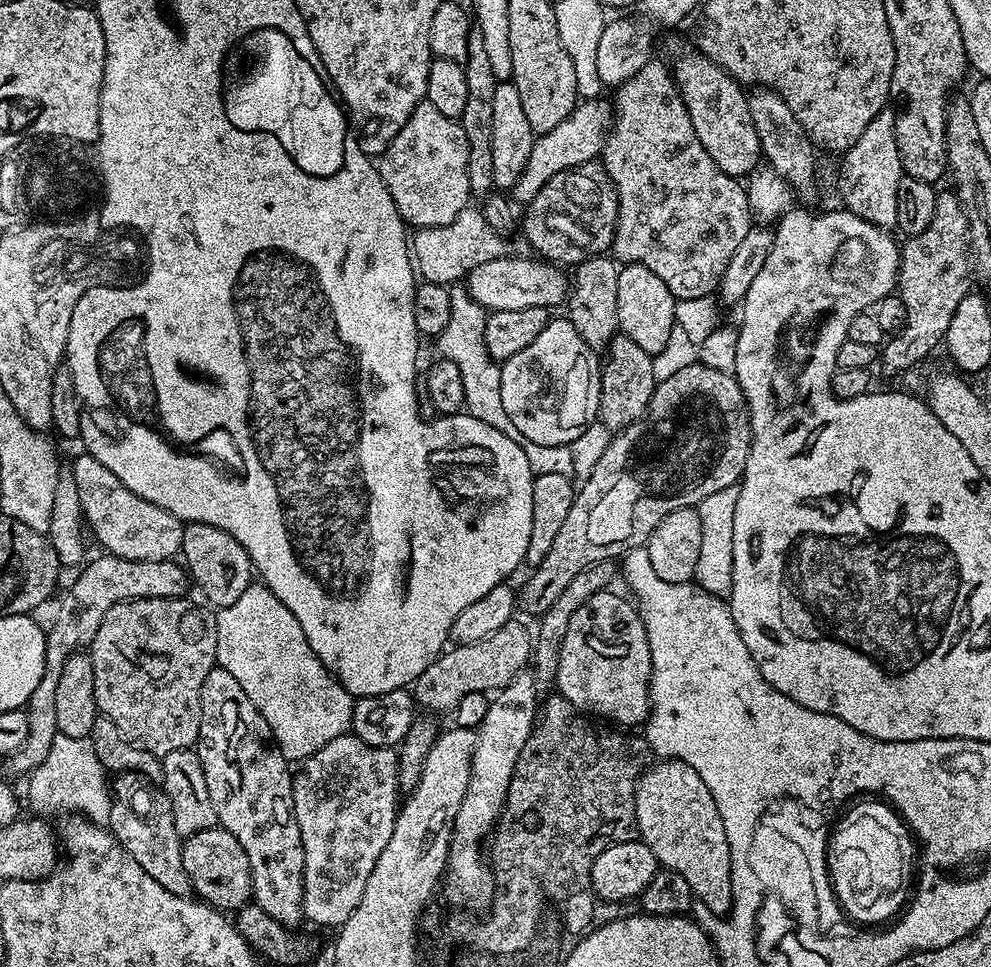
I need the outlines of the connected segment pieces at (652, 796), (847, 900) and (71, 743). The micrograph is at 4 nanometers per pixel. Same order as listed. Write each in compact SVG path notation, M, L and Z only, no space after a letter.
M664 758L656 763L645 768L636 783L636 831L639 839L654 850L657 865L686 878L693 897L699 903L701 900L712 914L727 913L732 906L732 863L730 842L718 806L714 806L706 782L702 782L686 762Z
M873 801L862 802L856 806L851 805L845 811L846 816L841 815L837 819L826 842L828 843L826 862L829 866L832 890L845 915L854 918L854 922L862 926L878 926L887 923L886 920L890 917L893 919L899 913L898 908L905 905L906 892L911 878L912 881L914 878L912 860L916 846L911 831L894 808L883 801Z
M57 733L46 758L32 770L28 779L28 796L38 809L79 815L100 827L108 824L112 805L111 785L107 769L94 751L91 737L71 738Z

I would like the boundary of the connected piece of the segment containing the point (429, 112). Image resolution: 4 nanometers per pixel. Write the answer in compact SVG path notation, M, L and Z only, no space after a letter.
M427 102L419 104L410 114L406 126L398 130L394 142L379 157L378 167L382 182L386 182L386 190L390 190L390 198L394 198L394 206L398 206L398 214L405 225L413 229L438 228L454 222L464 208L469 207L470 193L466 178L466 158L468 143L459 120L452 120L446 114Z

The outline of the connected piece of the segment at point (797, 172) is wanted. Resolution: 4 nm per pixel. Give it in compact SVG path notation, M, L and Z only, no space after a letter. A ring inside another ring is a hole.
M757 87L756 93L748 96L750 118L754 118L754 130L758 130L758 142L763 159L768 160L767 167L771 171L783 176L787 184L791 185L797 197L805 196L812 200L816 196L816 152L811 138L804 132L798 118L782 102L780 93L771 88ZM816 151L816 152L815 152Z

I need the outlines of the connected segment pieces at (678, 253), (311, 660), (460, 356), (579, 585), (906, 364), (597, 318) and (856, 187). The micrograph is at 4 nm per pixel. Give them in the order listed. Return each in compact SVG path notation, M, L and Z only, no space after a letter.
M650 62L642 66L630 82L615 89L614 96L614 123L602 153L603 171L620 199L611 255L621 265L641 264L646 270L654 270L677 301L711 297L719 289L721 276L742 238L754 227L748 197L736 193L737 181L727 176L698 142L694 122L690 122L668 64Z
M252 583L249 588L242 590L234 606L219 609L215 617L218 630L216 663L234 674L238 686L246 690L246 698L250 698L258 714L266 718L266 726L270 726L270 734L276 739L285 760L303 762L322 750L326 742L349 735L354 697L336 681L328 667L316 657L314 650L310 650L310 642L306 642L306 634L302 634L298 618L294 618L294 614L290 614L290 610L278 602L276 595L264 583Z
M457 282L450 288L450 322L446 322L446 330L442 330L440 336L435 337L434 344L443 359L454 362L458 366L458 374L462 374L462 390L464 391L464 408L467 415L478 418L478 422L486 422L486 426L494 426L494 430L502 430L506 438L514 438L518 446L526 454L533 473L536 476L542 474L562 474L574 477L573 455L569 445L538 446L538 442L530 442L522 430L510 422L510 414L506 414L502 407L502 390L500 389L500 364L493 360L486 350L486 322L489 313L468 292L463 283Z
M616 560L594 562L590 566L578 570L578 574L574 574L574 578L570 578L570 583L567 584L566 590L562 590L562 594L558 594L557 600L550 605L550 610L546 610L539 616L537 624L540 625L534 628L534 643L530 661L530 671L536 678L537 693L547 693L549 691L549 689L547 690L548 684L550 688L556 683L560 655L562 654L562 642L566 638L566 630L570 626L570 618L574 618L574 613L586 602L590 602L590 598L594 598L594 594L611 589L613 587L612 579L615 576L617 579L618 564Z
M941 191L936 197L934 222L922 234L909 236L903 241L898 269L898 295L906 302L906 330L893 336L883 345L878 360L890 375L908 372L920 364L936 347L945 343L954 312L970 294L968 283L973 283L974 269L968 243L968 219L955 191Z
M611 255L592 256L575 265L566 297L566 319L582 334L582 342L594 350L607 349L608 343L620 332L618 322L618 274L620 268Z
M886 106L866 126L862 138L854 142L848 151L843 153L844 170L840 174L840 192L844 195L843 207L849 212L858 214L866 222L885 230L896 228L898 218L898 184L906 175L904 163L900 157L896 141L897 113Z

